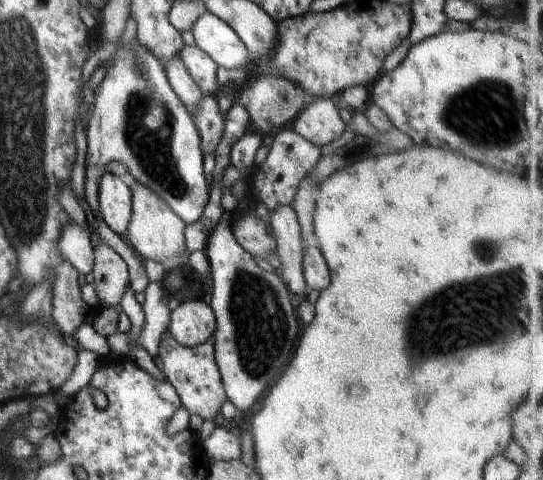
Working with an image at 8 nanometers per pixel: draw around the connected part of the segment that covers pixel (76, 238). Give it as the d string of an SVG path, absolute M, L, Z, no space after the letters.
M74 222L62 227L62 237L60 237L60 255L70 261L70 265L78 270L78 273L88 275L93 272L94 253L90 243L90 235L93 227L86 225L80 227Z

